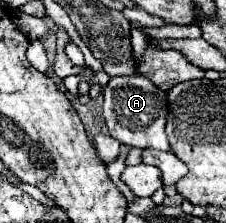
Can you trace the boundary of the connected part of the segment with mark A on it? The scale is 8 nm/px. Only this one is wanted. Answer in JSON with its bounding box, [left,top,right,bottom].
[103,76,169,150]

